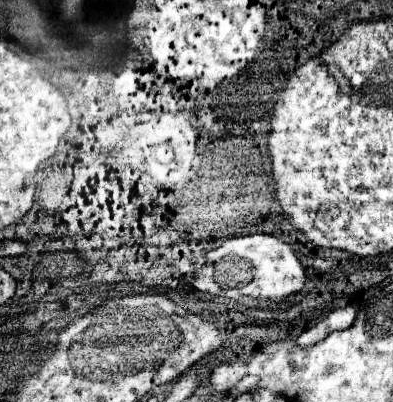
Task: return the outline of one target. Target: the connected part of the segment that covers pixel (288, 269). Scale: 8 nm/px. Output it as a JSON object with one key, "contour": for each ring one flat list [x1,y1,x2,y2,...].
{"contour":[[254,233,230,237,218,249,210,251,202,271,192,277,192,287,208,295,222,295,230,299,254,297,264,301,284,301,304,287,304,279,304,269,290,245,274,235]]}

